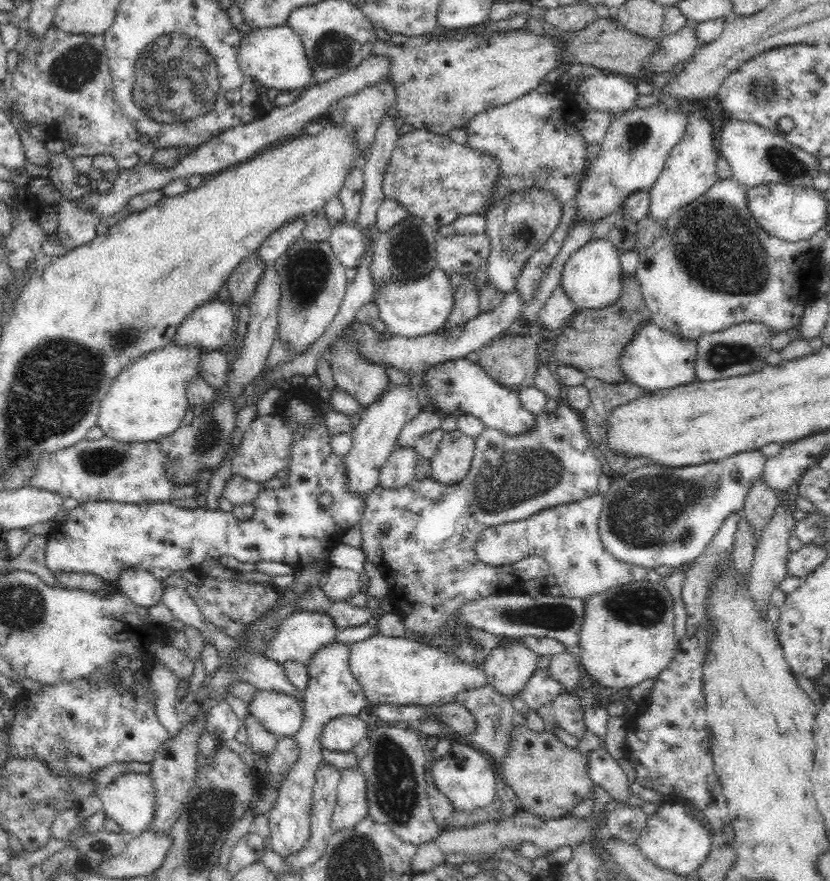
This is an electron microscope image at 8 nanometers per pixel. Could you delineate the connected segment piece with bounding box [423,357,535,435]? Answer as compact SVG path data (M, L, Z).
M466 357L436 364L436 366L427 370L427 373L423 376L423 380L424 384L426 384L425 394L432 400L435 410L443 416L460 416L461 414L474 415L483 422L485 428L496 429L506 435L525 433L529 431L535 423L535 415L528 412L528 409L524 409L521 405L519 391L496 382L484 368L480 366L480 363L472 363L466 359Z

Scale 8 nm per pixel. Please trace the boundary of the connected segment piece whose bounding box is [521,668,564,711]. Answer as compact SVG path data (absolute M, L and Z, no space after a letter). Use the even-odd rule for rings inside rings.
M549 668L535 670L522 691L522 699L528 709L536 711L542 705L552 702L564 690L562 683L550 675Z

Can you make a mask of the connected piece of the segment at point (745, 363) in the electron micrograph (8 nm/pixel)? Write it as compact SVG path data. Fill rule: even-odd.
M744 322L720 332L711 332L694 340L697 346L695 375L698 381L706 382L716 379L750 374L765 364L765 357L771 351L770 340L774 334L769 326L762 323Z

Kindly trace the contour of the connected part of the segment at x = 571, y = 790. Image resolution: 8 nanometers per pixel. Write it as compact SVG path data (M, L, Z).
M527 724L514 725L503 760L503 779L518 795L520 810L535 814L542 820L557 819L569 816L595 787L588 776L587 762L588 755L582 754L578 747L568 747L553 730L533 732Z

